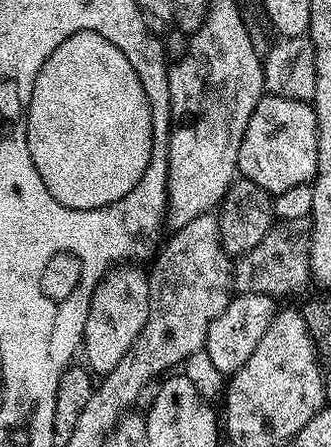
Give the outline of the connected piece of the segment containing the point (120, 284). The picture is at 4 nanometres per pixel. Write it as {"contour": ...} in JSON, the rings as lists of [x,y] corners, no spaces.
{"contour":[[[119,264],[107,272],[94,289],[88,320],[82,333],[81,353],[86,353],[85,365],[95,375],[105,376],[124,360],[124,352],[132,348],[136,336],[144,328],[150,311],[150,280],[145,269],[134,264]]]}

